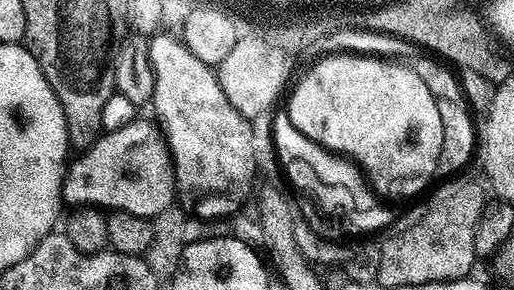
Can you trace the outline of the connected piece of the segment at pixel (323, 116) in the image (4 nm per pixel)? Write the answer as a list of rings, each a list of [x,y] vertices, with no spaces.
[[[333,54],[324,55],[302,76],[302,81],[294,88],[294,93],[290,96],[290,105],[285,105],[284,111],[290,116],[292,124],[301,134],[311,139],[312,142],[324,148],[329,153],[337,154],[348,161],[353,162],[366,179],[367,184],[379,197],[384,196],[414,196],[430,179],[435,179],[438,170],[438,159],[440,158],[440,142],[443,141],[443,127],[440,126],[440,112],[438,101],[429,93],[413,70],[405,68],[398,62],[391,62],[385,58],[375,58],[371,55],[355,54]]]

